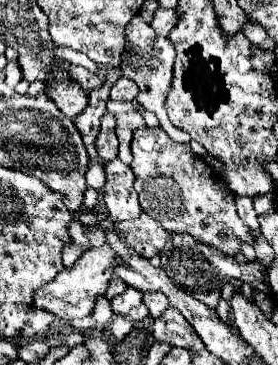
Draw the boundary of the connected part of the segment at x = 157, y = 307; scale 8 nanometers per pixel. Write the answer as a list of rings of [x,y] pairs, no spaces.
[[[143,293],[143,301],[145,301],[151,317],[159,317],[159,313],[163,313],[169,305],[169,301],[163,293]]]

